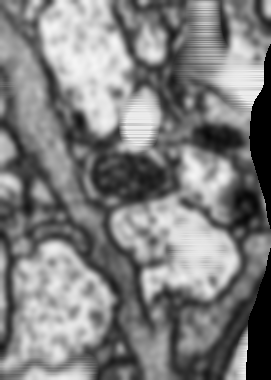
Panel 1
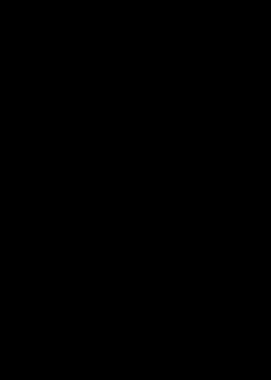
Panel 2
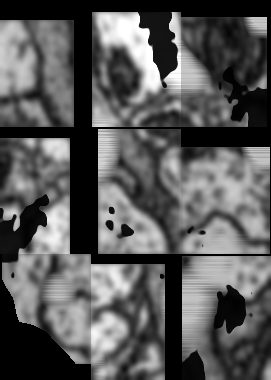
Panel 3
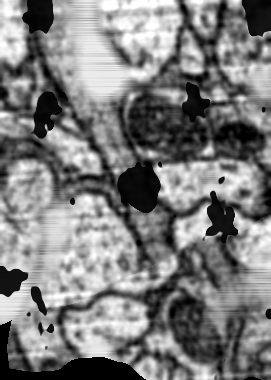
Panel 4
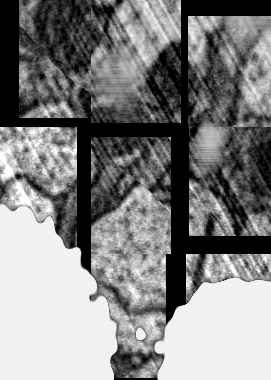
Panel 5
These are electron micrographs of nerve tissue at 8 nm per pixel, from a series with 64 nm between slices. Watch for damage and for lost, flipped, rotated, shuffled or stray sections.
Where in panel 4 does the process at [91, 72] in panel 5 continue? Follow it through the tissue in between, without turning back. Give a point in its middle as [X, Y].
[191, 61]

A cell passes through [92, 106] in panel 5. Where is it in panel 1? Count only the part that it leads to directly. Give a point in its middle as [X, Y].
[113, 175]

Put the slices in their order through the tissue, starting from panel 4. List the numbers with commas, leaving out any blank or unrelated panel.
4, 1, 3, 5

